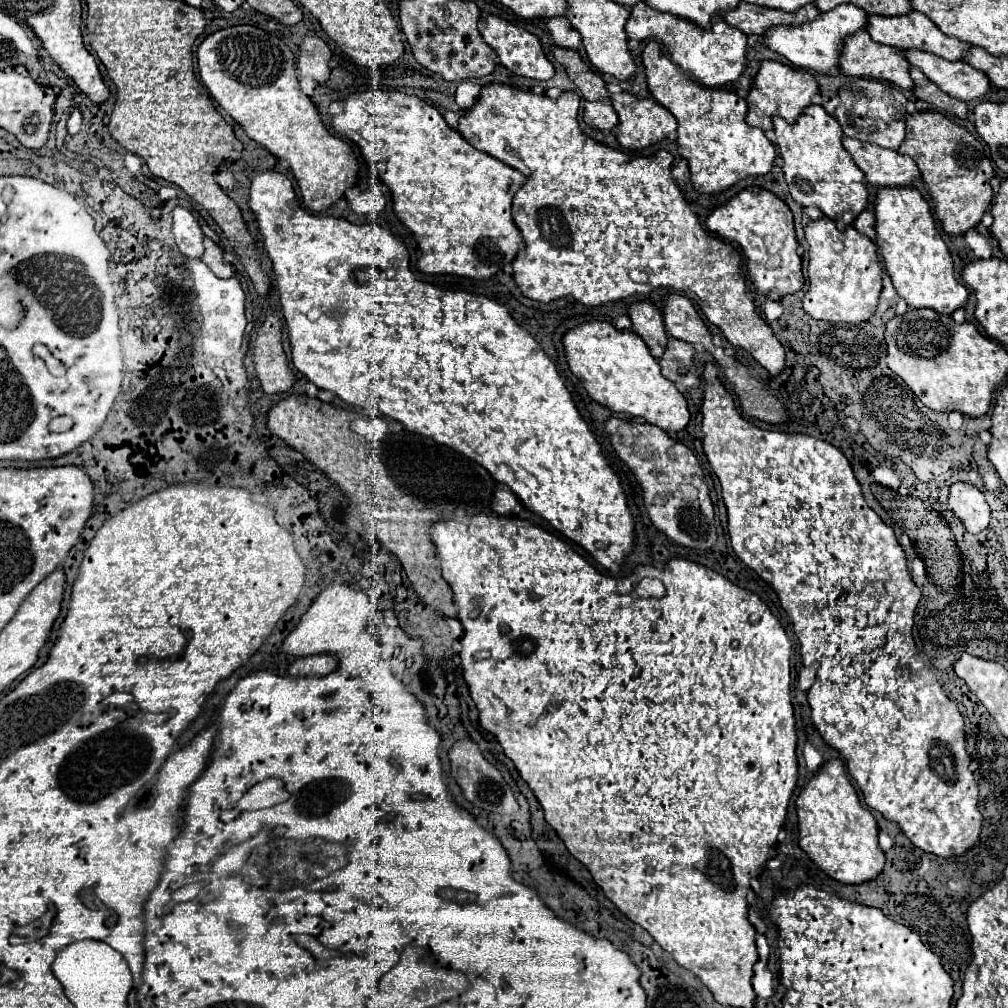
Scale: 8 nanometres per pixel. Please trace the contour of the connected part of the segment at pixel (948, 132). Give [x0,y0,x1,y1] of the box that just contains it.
[897,111,995,235]

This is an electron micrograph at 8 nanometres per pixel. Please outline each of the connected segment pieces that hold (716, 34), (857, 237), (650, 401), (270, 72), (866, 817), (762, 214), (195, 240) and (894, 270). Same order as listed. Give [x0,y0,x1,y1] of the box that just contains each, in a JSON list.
[[625,3,747,87],[803,219,881,323],[563,321,689,433],[197,25,359,211],[797,759,885,885],[705,187,803,295],[173,207,203,259],[875,187,969,315]]

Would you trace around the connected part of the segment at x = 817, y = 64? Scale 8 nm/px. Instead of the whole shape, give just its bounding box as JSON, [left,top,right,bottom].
[761,5,867,73]

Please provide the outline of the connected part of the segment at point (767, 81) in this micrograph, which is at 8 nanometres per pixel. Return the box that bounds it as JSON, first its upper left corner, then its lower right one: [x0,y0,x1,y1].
[747,61,817,131]

